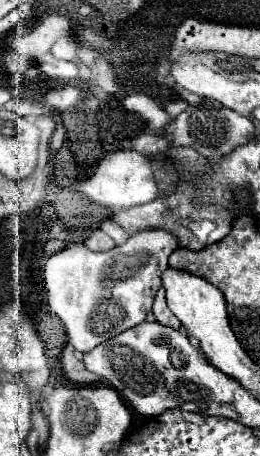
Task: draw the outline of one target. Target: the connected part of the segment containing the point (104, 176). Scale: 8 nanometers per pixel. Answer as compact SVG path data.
M117 150L117 152L107 154L99 162L95 174L91 178L87 178L85 182L75 184L75 190L89 196L91 202L101 204L101 206L111 206L115 210L125 208L125 206L139 206L139 204L151 202L159 196L155 178L153 178L153 170L151 170L151 160L147 156L131 152L131 150Z

